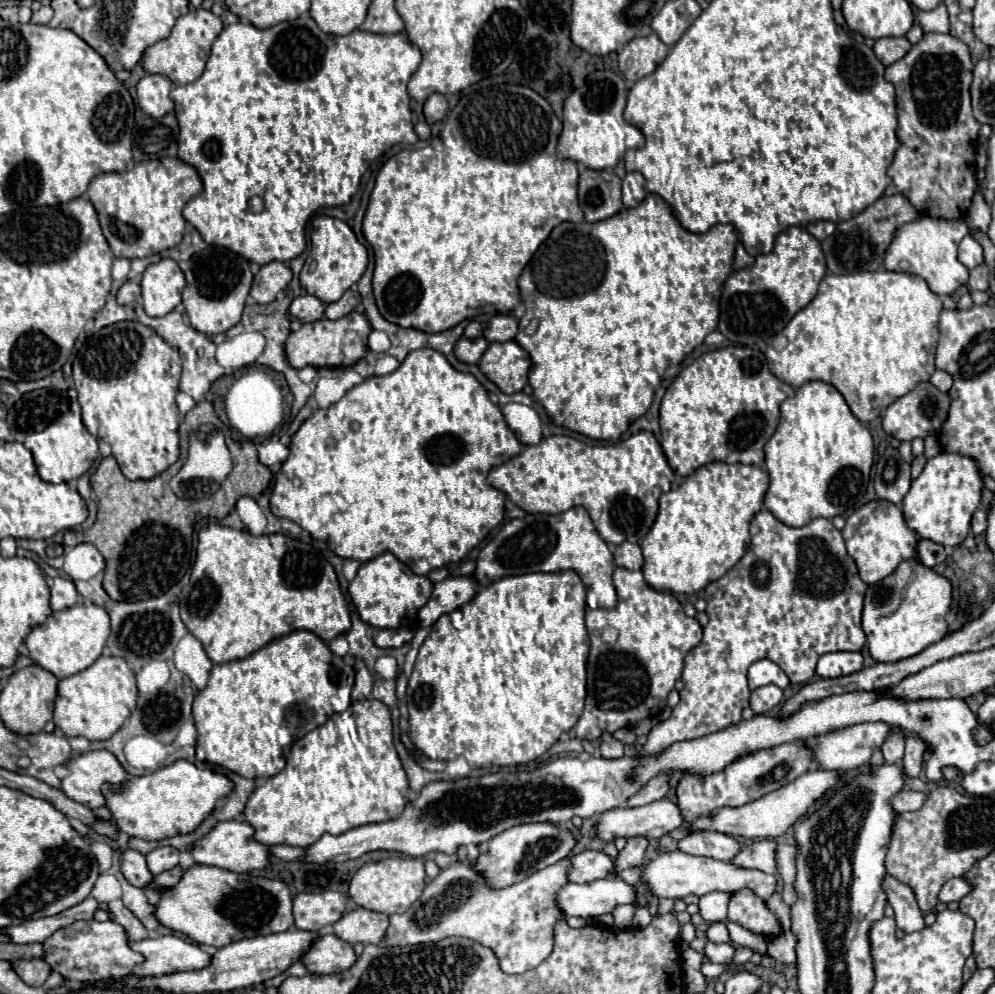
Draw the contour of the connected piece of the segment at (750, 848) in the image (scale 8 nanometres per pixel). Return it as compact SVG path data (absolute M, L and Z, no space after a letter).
M753 841L731 861L735 867L775 873L775 841Z

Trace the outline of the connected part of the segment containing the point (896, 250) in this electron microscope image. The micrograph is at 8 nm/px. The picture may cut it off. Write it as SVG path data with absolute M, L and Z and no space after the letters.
M923 215L921 219L909 221L895 231L893 241L885 251L883 265L887 271L903 271L923 277L929 289L939 297L951 295L969 279L969 269L957 259L957 245L965 235L969 235L969 229L963 219L947 221Z

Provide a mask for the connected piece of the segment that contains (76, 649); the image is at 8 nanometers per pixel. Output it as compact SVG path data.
M83 603L63 611L53 611L45 625L33 627L33 631L25 637L25 647L29 649L33 663L53 673L57 679L63 679L87 669L101 655L109 633L111 627L107 611L99 605Z

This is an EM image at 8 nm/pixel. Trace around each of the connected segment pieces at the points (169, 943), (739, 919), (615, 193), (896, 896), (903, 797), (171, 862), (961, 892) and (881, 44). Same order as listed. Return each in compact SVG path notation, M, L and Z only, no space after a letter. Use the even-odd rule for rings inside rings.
M163 935L157 939L131 941L129 947L145 957L141 965L133 967L133 975L159 977L177 971L195 971L209 965L211 955L201 951L195 943L187 943L177 935Z
M741 889L731 895L729 921L739 923L751 933L765 937L777 937L781 933L781 925L775 915L767 909L765 901L757 897L751 889Z
M581 169L579 173L579 207L589 223L615 215L621 203L621 179L615 173Z
M891 875L885 877L883 889L887 893L889 905L895 911L897 927L903 929L905 933L921 931L925 927L923 913L915 905L915 895L911 893L911 889L907 889L907 885L903 885L901 881L895 881L895 877L891 877Z
M901 791L895 795L895 801L891 801L891 805L897 813L917 811L923 807L923 803L925 803L925 793L921 793L921 791Z
M159 847L159 849L153 849L151 853L147 853L145 859L147 859L147 869L153 875L157 875L157 873L163 873L163 871L179 865L179 851L175 847Z
M955 877L955 879L949 879L941 893L939 893L939 899L943 903L951 903L951 901L961 901L967 893L971 891L971 883L965 879L965 877Z
M881 37L873 45L873 53L887 67L887 65L899 61L907 53L909 47L911 47L911 43L905 37Z

